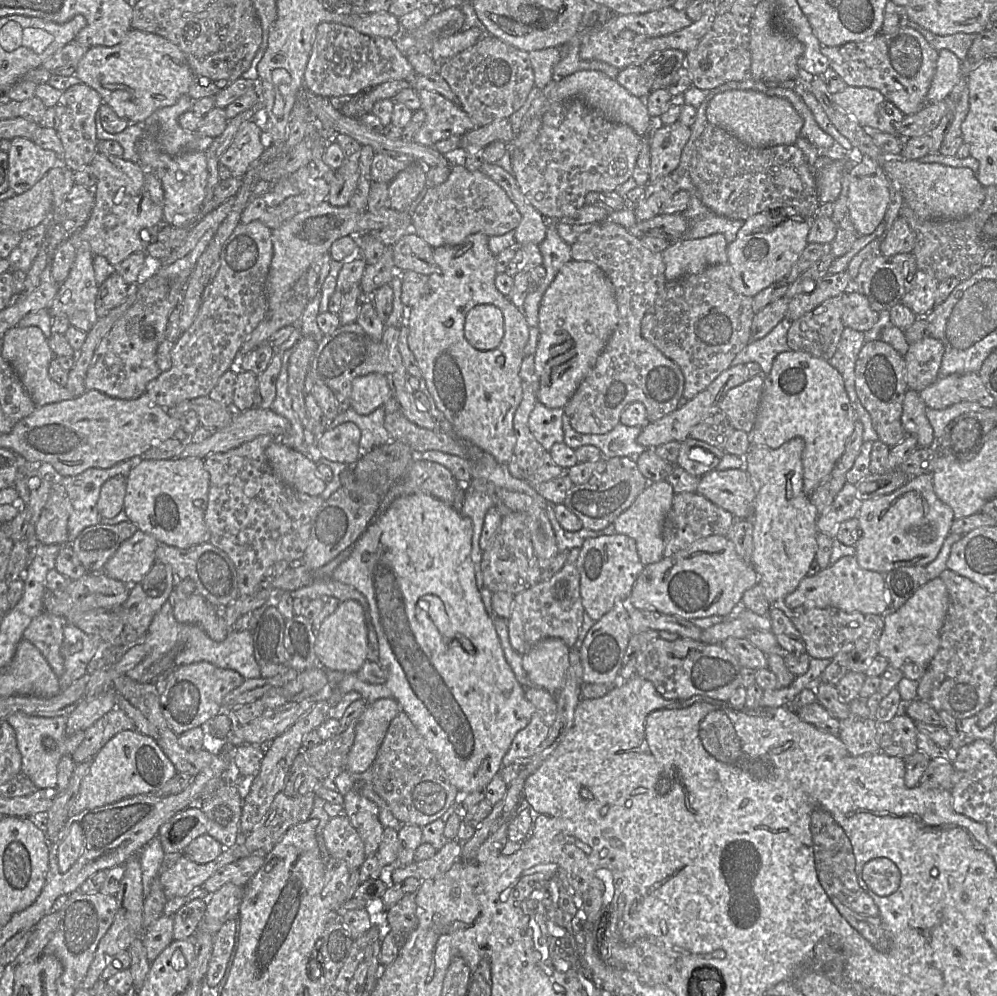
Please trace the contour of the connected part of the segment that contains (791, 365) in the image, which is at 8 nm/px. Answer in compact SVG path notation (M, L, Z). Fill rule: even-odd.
M787 351L775 358L770 374L766 376L756 422L751 432L752 445L777 449L793 438L802 438L805 442L802 455L803 489L807 496L811 496L824 480L829 480L837 461L845 451L856 420L857 413L849 400L839 371L828 361L808 353Z

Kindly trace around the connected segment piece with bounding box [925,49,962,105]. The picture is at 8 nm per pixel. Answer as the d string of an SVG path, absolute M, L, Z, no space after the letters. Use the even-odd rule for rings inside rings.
M950 50L938 51L936 70L926 95L925 105L946 99L961 79L961 61L957 56Z

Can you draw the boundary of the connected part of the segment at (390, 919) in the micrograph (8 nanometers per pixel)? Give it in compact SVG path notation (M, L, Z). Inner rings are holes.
M409 893L382 915L382 926L392 932L399 947L408 940L418 925L416 909L416 895Z

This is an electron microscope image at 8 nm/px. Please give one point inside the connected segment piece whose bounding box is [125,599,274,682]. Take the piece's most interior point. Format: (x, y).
(236, 652)

